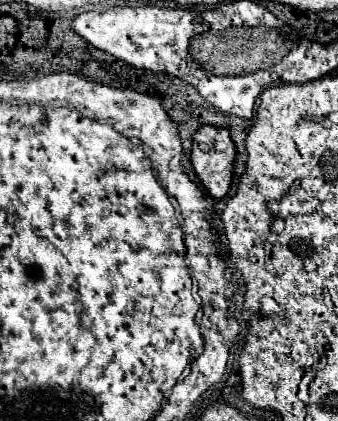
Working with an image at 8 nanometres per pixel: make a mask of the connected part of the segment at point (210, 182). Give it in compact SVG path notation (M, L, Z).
M203 126L193 136L191 162L195 174L215 200L223 198L231 186L235 156L237 150L227 128Z

